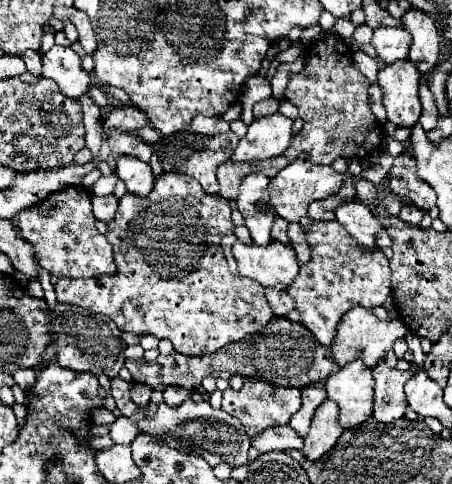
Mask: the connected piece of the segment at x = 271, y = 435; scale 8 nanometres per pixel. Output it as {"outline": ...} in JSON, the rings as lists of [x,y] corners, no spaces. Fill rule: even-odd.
{"outline":[[[276,426],[270,430],[262,430],[262,434],[256,434],[252,438],[252,446],[260,452],[272,452],[272,450],[288,450],[288,448],[302,448],[302,438],[290,428],[290,426]]]}

